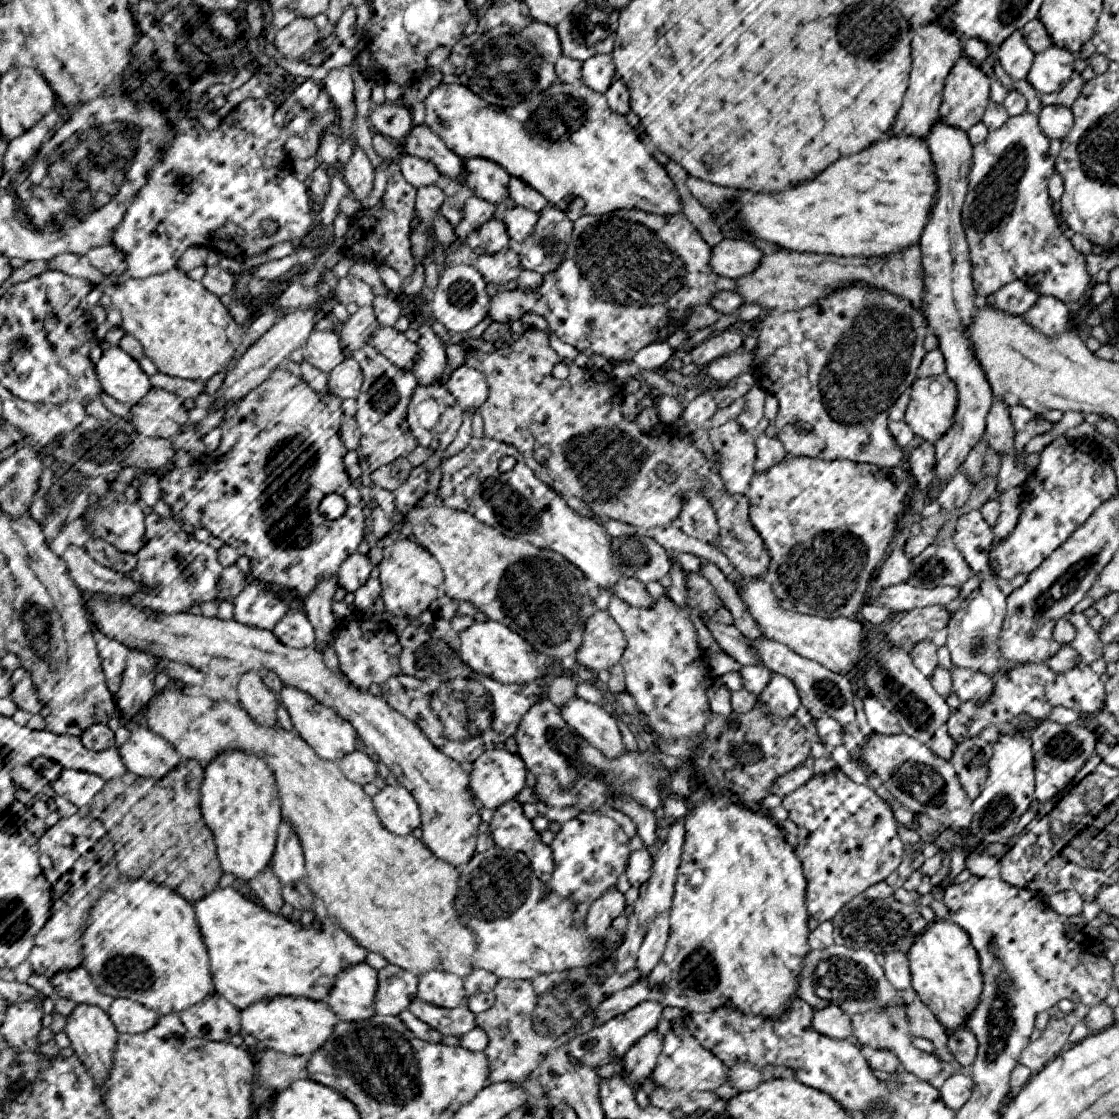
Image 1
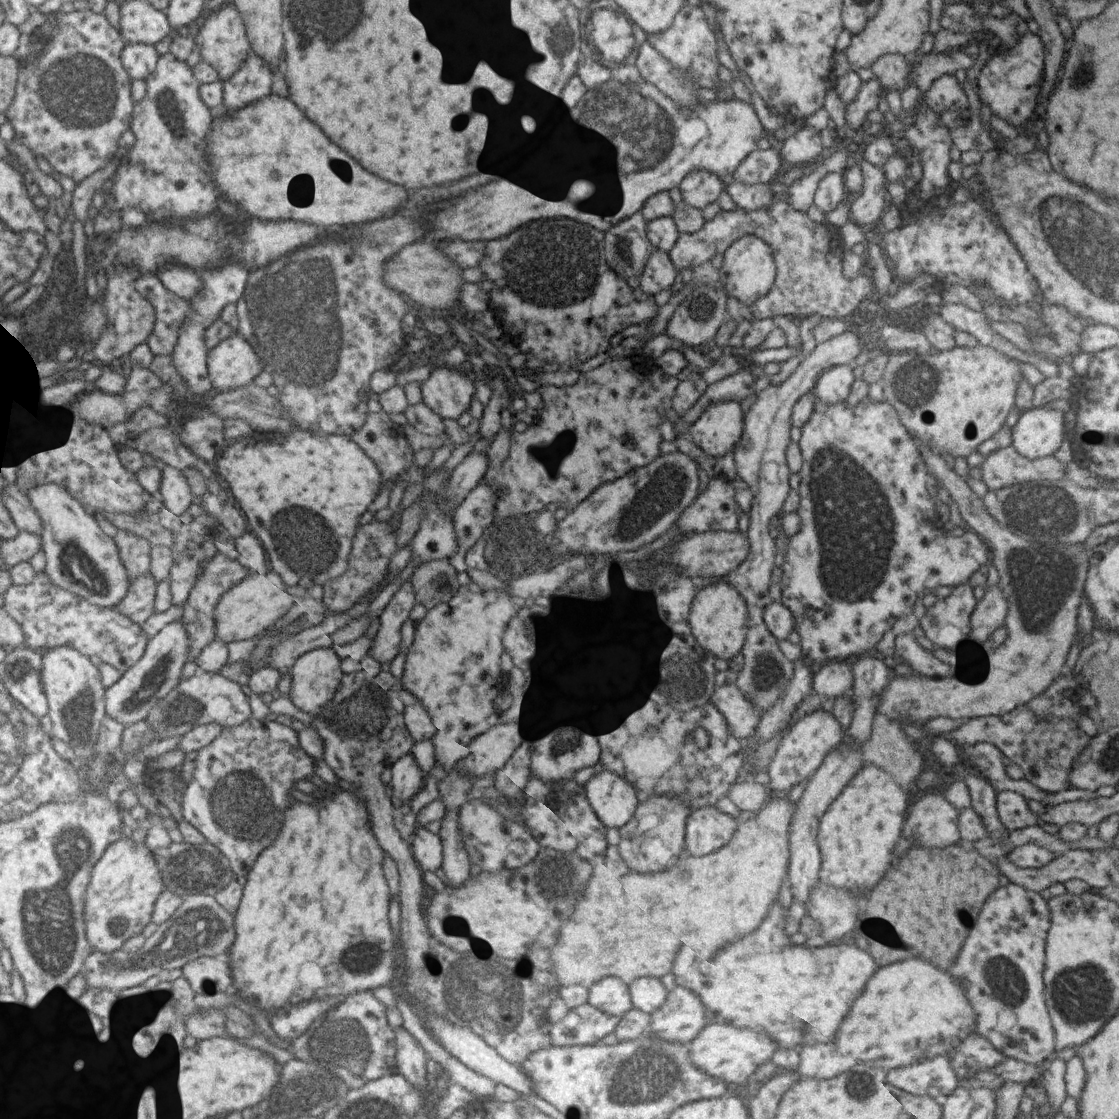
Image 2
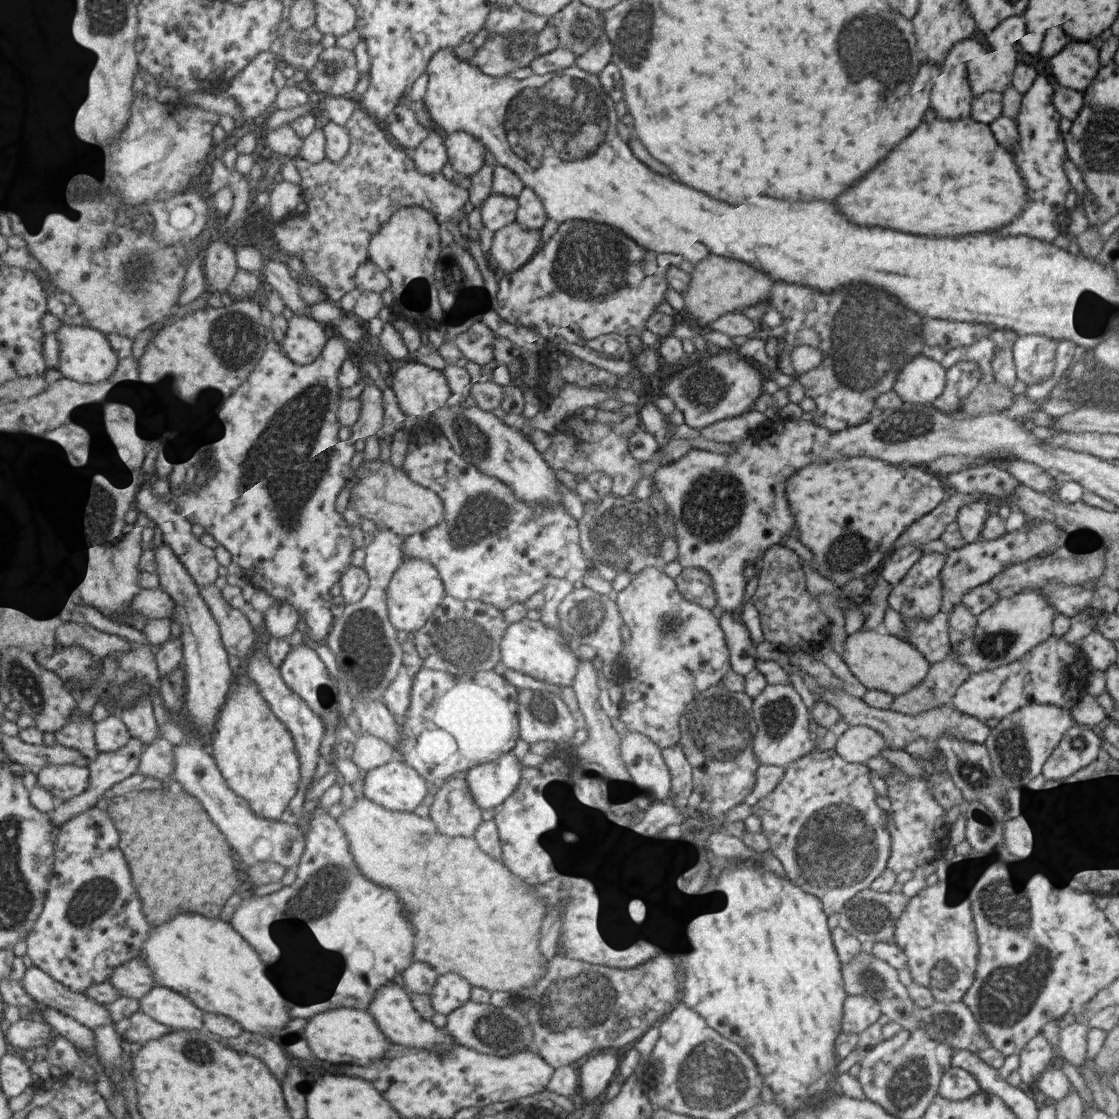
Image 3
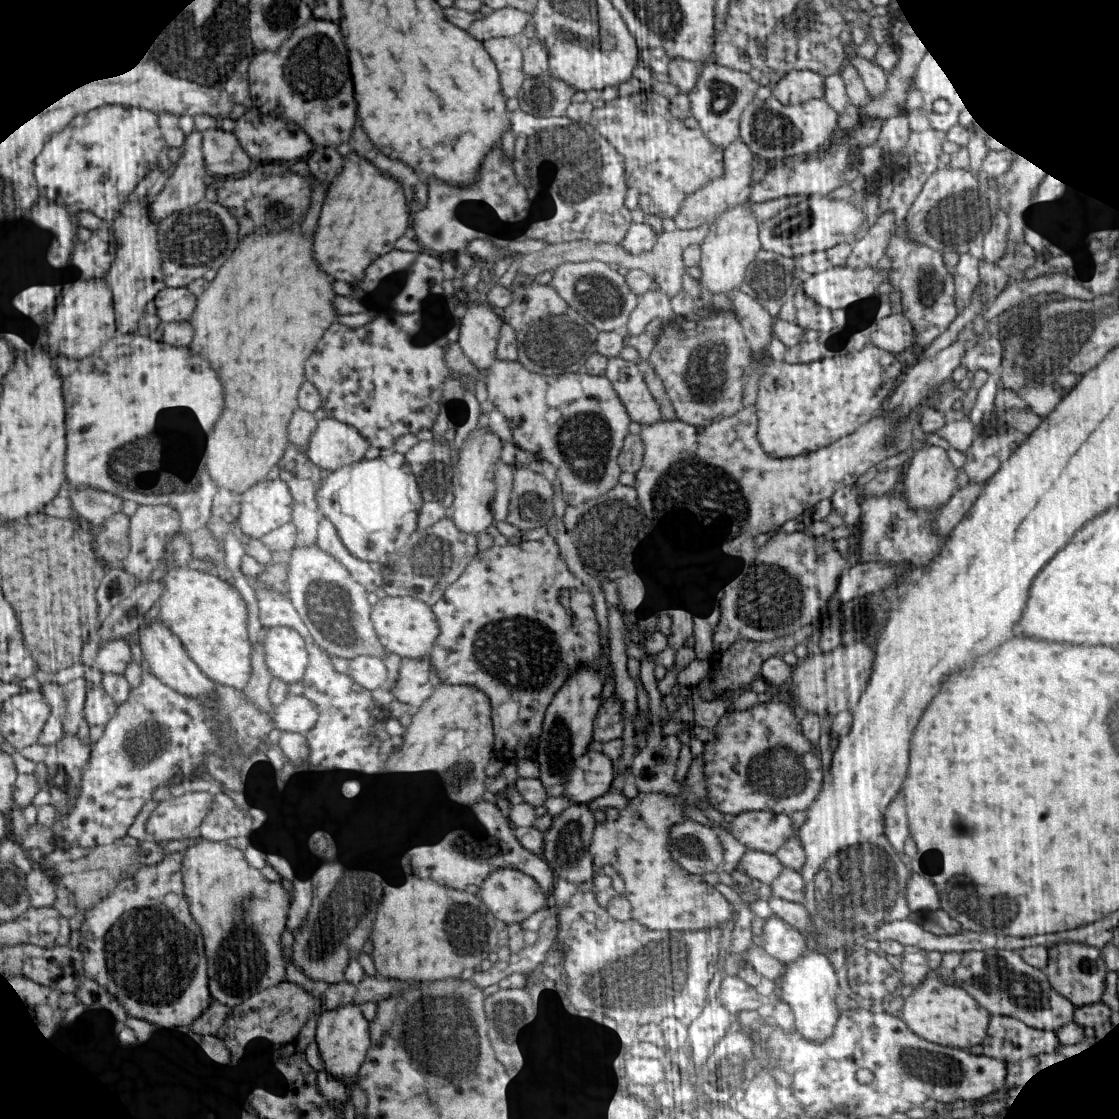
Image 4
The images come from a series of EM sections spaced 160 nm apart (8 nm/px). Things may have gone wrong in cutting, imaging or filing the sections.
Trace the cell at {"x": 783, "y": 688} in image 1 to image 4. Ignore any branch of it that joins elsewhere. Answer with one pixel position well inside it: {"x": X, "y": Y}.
{"x": 597, "y": 293}

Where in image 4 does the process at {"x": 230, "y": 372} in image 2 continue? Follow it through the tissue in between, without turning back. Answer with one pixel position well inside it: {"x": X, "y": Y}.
{"x": 929, "y": 480}

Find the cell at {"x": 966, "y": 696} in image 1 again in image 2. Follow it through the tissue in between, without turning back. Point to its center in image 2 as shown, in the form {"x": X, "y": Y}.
{"x": 139, "y": 603}

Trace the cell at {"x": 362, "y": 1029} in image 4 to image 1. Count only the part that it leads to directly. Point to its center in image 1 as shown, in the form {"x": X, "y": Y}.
{"x": 121, "y": 377}

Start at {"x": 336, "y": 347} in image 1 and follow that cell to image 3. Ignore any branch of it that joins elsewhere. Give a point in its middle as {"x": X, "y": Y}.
{"x": 306, "y": 338}

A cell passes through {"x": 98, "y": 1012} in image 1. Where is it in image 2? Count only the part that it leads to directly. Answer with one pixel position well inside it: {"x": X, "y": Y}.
{"x": 966, "y": 1113}

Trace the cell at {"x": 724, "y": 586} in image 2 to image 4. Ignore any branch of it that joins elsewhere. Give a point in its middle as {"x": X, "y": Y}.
{"x": 405, "y": 625}

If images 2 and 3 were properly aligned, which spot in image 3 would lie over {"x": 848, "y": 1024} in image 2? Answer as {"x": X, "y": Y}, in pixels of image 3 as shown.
{"x": 238, "y": 968}

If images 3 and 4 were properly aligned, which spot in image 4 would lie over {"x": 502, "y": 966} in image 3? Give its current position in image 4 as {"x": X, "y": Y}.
{"x": 236, "y": 293}

